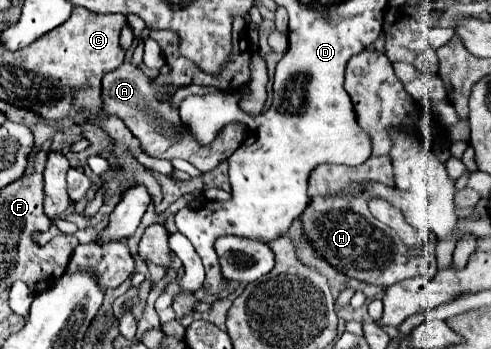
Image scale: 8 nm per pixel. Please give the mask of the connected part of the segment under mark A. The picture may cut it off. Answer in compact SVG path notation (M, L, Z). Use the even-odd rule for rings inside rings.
M123 62L119 68L105 74L101 82L101 110L109 110L109 114L115 114L121 118L127 128L139 138L141 148L155 158L183 158L191 162L199 170L213 170L219 162L227 160L243 142L243 126L233 122L227 124L221 134L215 138L209 146L199 146L193 136L187 132L187 128L179 120L179 112L169 106L169 102L157 102L155 90L151 88L151 78L147 78L139 68L131 66L129 62Z

